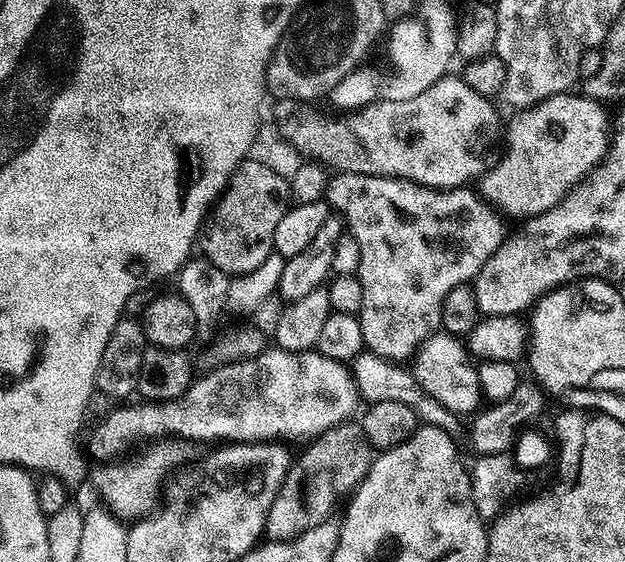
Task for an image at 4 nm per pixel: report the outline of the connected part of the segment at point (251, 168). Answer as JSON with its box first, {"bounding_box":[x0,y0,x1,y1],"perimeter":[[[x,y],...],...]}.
{"bounding_box":[198,157,290,276],"perimeter":[[[249,157],[243,159],[234,169],[234,173],[229,177],[224,190],[220,192],[215,203],[212,204],[198,236],[198,251],[203,258],[209,259],[222,273],[228,276],[248,274],[254,269],[258,269],[266,260],[268,254],[274,251],[272,242],[274,241],[274,229],[278,221],[288,211],[290,206],[290,183],[284,179],[268,163],[263,163],[260,159]]]}

